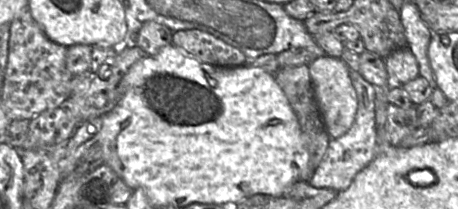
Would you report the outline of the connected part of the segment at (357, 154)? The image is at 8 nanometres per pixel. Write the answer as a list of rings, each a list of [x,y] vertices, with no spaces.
[[[357,71],[349,75],[356,91],[358,108],[351,128],[339,138],[331,138],[323,159],[315,169],[308,183],[315,188],[330,188],[337,192],[347,189],[356,175],[365,168],[376,155],[376,122],[374,86]]]

